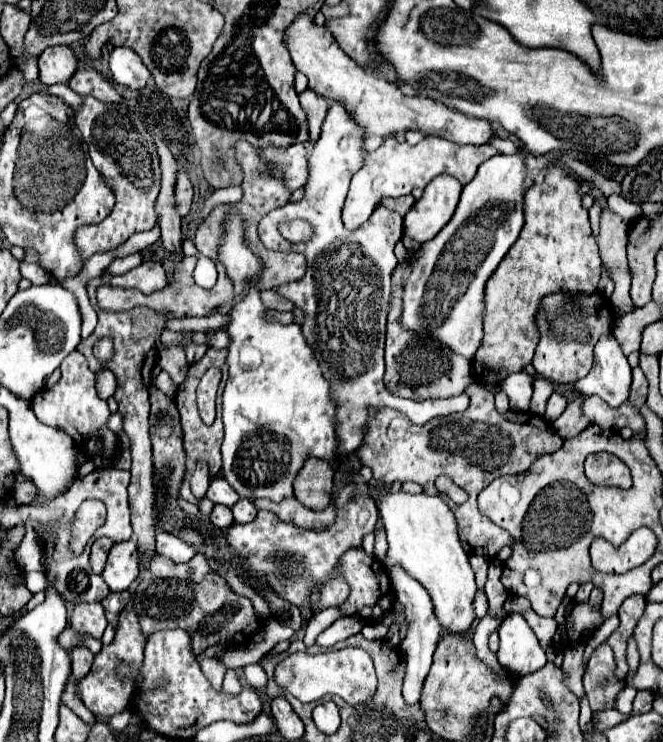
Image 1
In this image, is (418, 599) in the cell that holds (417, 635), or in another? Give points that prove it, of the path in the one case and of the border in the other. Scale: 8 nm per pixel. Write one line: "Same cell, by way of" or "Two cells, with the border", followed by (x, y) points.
Same cell, by way of (419, 617)

